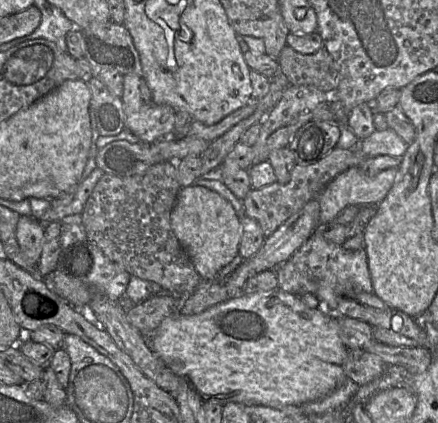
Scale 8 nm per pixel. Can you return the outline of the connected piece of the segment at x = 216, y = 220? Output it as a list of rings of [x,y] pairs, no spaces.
[[[195,184],[182,187],[171,212],[171,227],[203,280],[215,279],[221,269],[239,254],[240,218],[228,200],[206,187]]]

